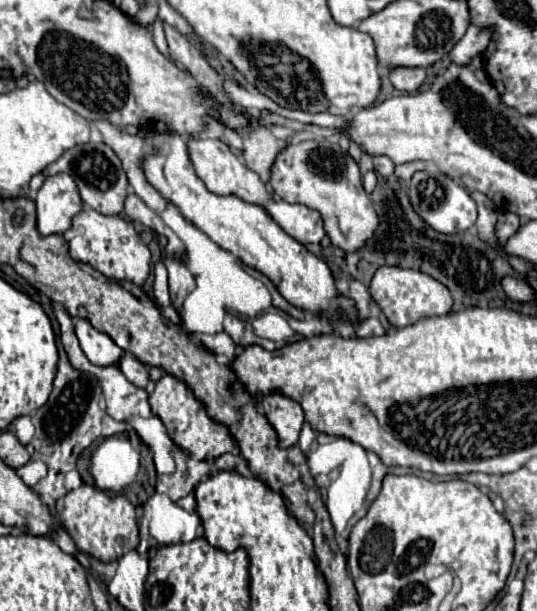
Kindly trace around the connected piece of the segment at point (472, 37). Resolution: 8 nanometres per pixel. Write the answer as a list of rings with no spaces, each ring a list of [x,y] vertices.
[[[471,24],[465,36],[459,40],[459,44],[451,50],[451,62],[465,66],[465,62],[475,58],[477,54],[483,54],[491,42],[491,34],[493,34],[493,28],[479,28]]]

